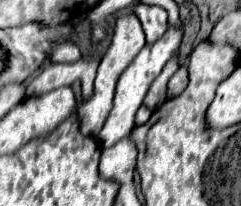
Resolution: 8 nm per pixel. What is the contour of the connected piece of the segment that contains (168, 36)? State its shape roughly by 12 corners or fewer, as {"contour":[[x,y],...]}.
{"contour":[[169,26],[117,82],[99,140],[105,148],[135,124],[151,82],[177,54],[183,30]]}

